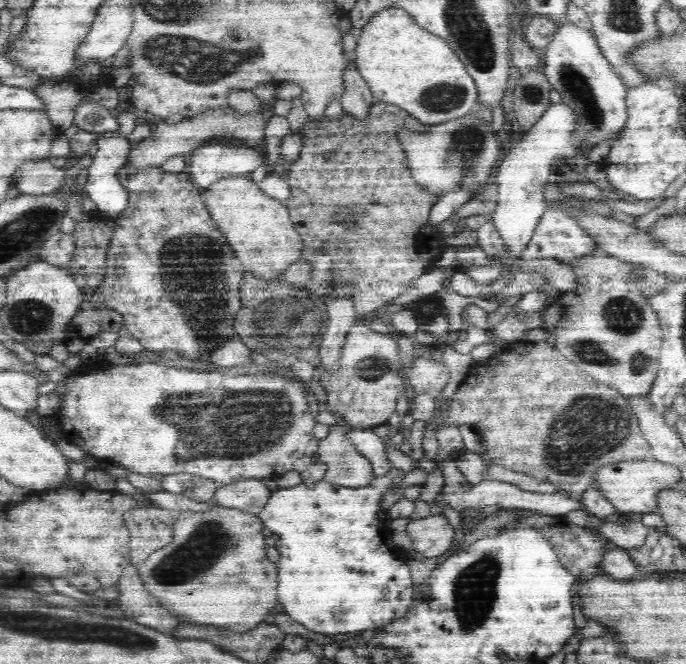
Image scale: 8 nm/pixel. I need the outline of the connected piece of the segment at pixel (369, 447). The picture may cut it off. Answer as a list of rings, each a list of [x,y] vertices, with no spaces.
[[[372,428],[354,429],[349,432],[349,437],[356,448],[371,460],[374,477],[386,474],[386,470],[392,467],[384,451],[384,438],[378,436]]]

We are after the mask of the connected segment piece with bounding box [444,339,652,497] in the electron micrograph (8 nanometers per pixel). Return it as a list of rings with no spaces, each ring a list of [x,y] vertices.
[[[522,341],[507,342],[499,352],[495,352],[493,357],[471,366],[465,378],[458,387],[456,393],[453,394],[450,401],[449,417],[444,424],[459,425],[471,424],[476,428],[478,434],[484,440],[487,446],[486,459],[488,463],[500,465],[513,471],[529,474],[538,480],[546,480],[562,487],[562,490],[568,494],[579,497],[586,491],[586,488],[593,484],[597,479],[597,474],[602,467],[608,467],[609,464],[622,462],[622,460],[636,460],[636,458],[651,457],[651,446],[646,440],[644,429],[641,428],[638,417],[633,412],[629,399],[622,396],[615,388],[606,386],[603,382],[588,378],[581,367],[574,364],[574,361],[566,360],[556,345],[550,345],[546,341],[537,343]]]

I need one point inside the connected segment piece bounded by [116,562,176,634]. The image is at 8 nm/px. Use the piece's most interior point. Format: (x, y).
(140, 606)

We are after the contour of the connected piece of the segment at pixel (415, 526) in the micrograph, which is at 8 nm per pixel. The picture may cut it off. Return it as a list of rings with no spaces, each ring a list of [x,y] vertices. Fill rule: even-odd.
[[[442,514],[410,520],[404,532],[412,542],[412,552],[420,552],[426,558],[438,558],[452,548],[455,536],[455,529]]]

